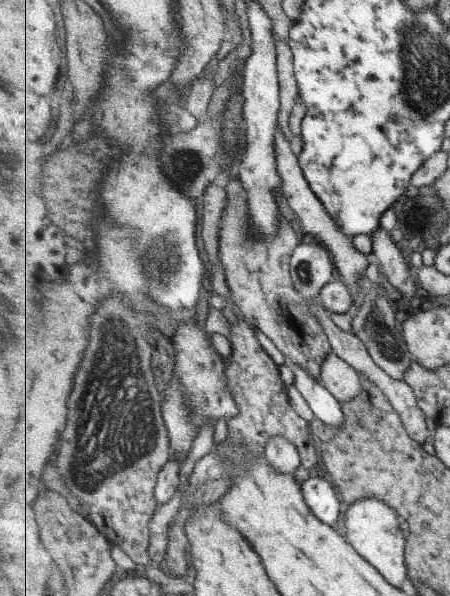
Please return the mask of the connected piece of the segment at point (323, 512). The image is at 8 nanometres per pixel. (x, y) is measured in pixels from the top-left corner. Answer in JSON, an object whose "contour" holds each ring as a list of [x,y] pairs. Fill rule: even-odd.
{"contour":[[[311,473],[309,479],[301,483],[303,497],[307,505],[319,520],[327,525],[337,524],[341,516],[341,500],[337,496],[336,488],[325,478],[319,478]]]}

